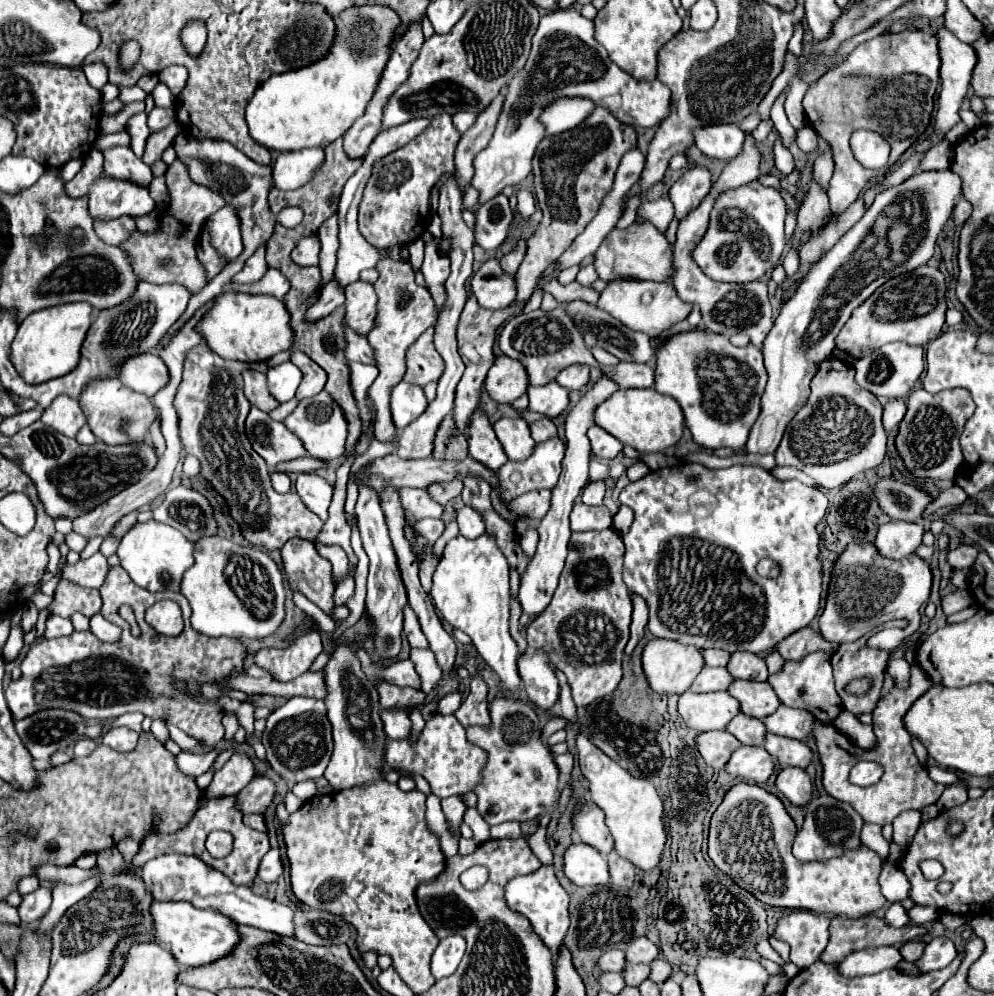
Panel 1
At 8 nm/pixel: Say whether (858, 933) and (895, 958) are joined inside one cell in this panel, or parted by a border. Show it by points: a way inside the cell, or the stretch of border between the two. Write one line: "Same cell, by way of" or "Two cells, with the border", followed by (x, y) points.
Two cells, with the border (835, 965), (837, 962), (844, 960), (849, 954), (864, 950), (865, 948), (888, 945), (900, 947)

